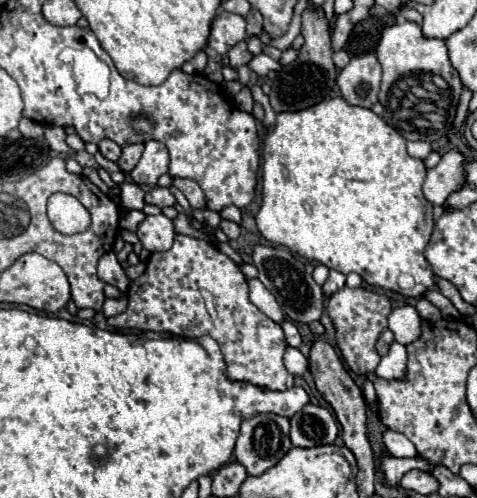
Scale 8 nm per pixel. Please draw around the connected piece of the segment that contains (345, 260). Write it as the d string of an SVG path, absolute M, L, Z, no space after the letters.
M344 98L322 100L320 104L314 104L312 108L304 108L300 112L278 112L274 128L264 132L264 136L262 136L262 154L264 154L262 156L264 158L264 164L262 164L262 206L256 214L256 226L258 226L258 232L268 242L276 242L280 246L286 246L292 252L296 252L296 254L300 254L308 260L316 260L316 262L320 262L328 268L334 268L342 274L356 272L370 286L392 290L392 292L404 294L408 298L420 298L420 296L424 296L424 292L428 288L436 286L434 284L436 276L434 276L430 264L424 258L424 248L426 248L426 244L432 236L432 230L434 230L432 204L428 204L428 200L424 200L424 194L422 194L422 182L426 178L426 168L424 168L422 160L416 160L412 156L408 156L406 140L394 128L390 128L380 116L376 116L368 108L352 106Z

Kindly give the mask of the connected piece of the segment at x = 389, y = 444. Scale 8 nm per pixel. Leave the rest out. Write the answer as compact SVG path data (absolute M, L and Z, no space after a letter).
M384 430L382 434L382 442L386 446L386 450L396 456L396 458L408 458L408 456L418 456L414 444L400 432L394 430Z

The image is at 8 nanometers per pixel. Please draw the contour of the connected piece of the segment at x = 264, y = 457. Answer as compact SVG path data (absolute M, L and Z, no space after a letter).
M272 412L244 420L234 448L236 460L250 476L264 474L292 448L288 430L288 418Z

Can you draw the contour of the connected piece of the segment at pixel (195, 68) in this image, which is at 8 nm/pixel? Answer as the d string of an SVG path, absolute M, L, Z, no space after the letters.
M200 50L192 60L188 60L188 62L182 66L182 70L184 70L186 74L200 74L200 72L204 72L206 62L208 62L208 54L206 54L204 50Z

